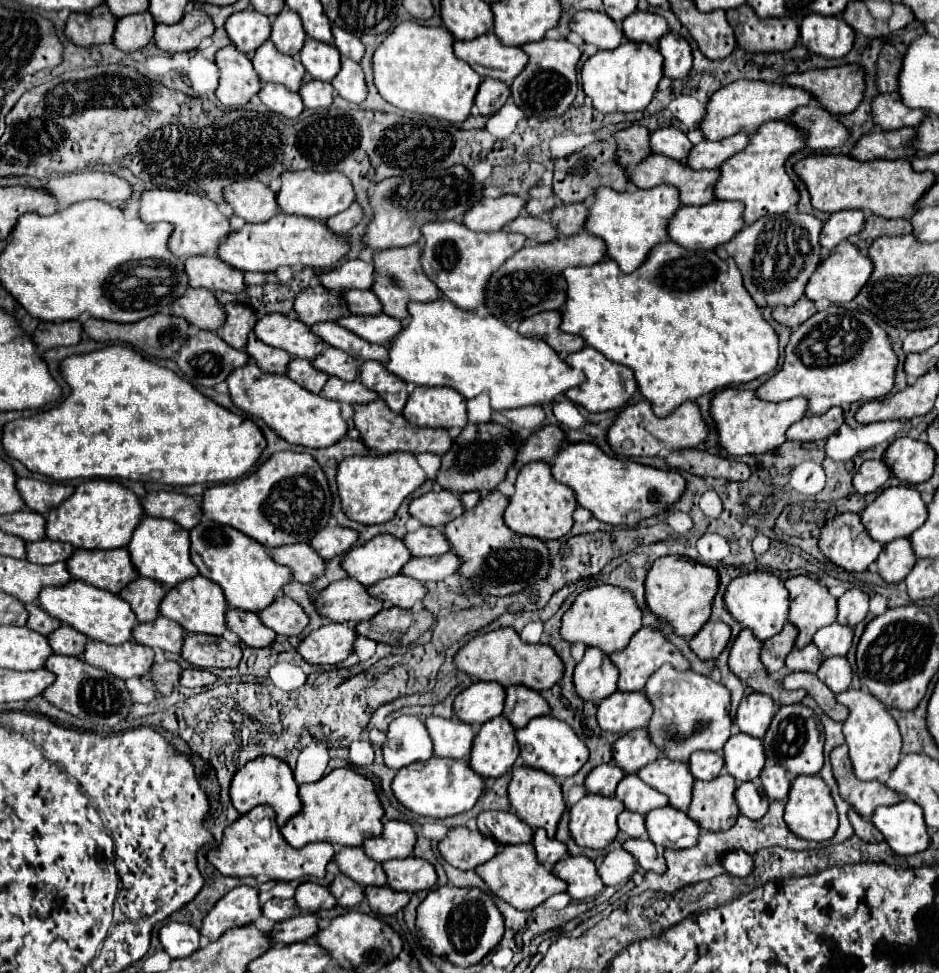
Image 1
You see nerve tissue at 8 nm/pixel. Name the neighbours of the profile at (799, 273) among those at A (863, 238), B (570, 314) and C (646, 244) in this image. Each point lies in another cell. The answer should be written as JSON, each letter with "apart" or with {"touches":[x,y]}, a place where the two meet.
{"A":"apart","B":{"touches":[741,276]},"C":"apart"}

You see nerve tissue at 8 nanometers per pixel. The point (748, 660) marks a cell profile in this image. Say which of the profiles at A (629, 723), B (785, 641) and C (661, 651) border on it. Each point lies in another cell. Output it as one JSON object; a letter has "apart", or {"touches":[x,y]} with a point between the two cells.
{"A":"apart","B":{"touches":[761,661]},"C":"apart"}

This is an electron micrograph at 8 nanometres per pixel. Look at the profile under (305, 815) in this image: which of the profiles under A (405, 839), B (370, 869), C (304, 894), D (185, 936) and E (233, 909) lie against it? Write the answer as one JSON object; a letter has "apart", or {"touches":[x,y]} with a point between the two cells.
{"A":{"touches":[376,836]},"B":{"touches":[352,847]},"C":"apart","D":"apart","E":"apart"}

